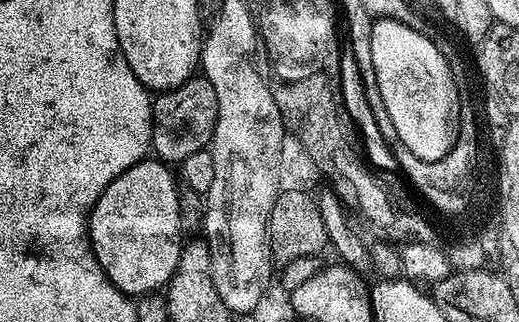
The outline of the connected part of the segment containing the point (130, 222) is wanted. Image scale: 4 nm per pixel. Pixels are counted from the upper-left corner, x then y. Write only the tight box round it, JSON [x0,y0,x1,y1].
[88,158,184,298]

